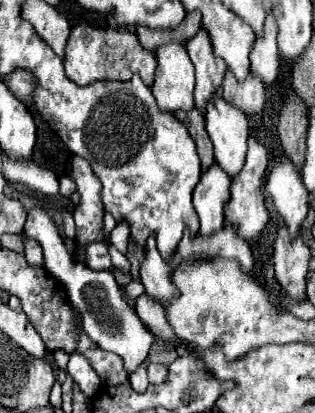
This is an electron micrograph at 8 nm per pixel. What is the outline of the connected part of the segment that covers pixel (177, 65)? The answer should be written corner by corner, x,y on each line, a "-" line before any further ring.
168,43
156,49
156,59
158,59
158,67
156,67
156,75
154,75
154,85
152,85
152,93
160,105
160,109
168,111
168,113
176,113
178,109
190,111
194,107
194,67
192,61
184,49
182,43

